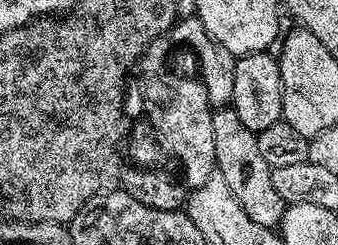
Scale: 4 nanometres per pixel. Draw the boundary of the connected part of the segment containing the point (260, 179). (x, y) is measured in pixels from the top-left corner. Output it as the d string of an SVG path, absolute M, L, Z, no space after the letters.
M232 108L213 110L211 132L215 139L216 173L227 180L227 188L231 188L231 196L243 204L243 212L255 220L255 224L277 228L281 225L281 217L285 215L286 202L275 192L275 184L271 184L272 169L259 153L257 135L243 120L239 120Z

